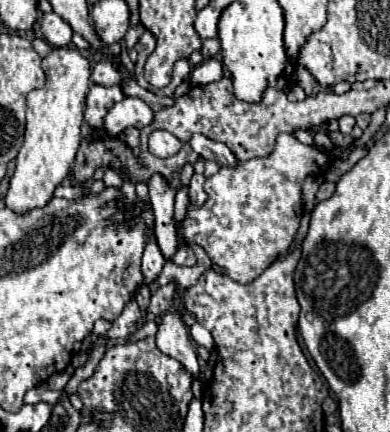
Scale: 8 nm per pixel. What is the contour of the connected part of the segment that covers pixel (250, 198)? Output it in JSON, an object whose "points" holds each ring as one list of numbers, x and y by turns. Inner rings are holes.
{"points":[[280,133,276,139,276,147,268,157,262,159,250,159,244,163,238,163,236,169,222,167,216,175,206,179,206,193,208,201,202,207,188,207,188,215,182,221,182,237,186,241,194,241,212,259,214,265,222,267,226,275,238,283,252,283,266,267,270,267,280,255,288,251,292,245,296,231,300,227,302,219,302,183,308,175,324,175,330,167,328,155,318,151,314,145,306,147,302,145,294,135]]}

